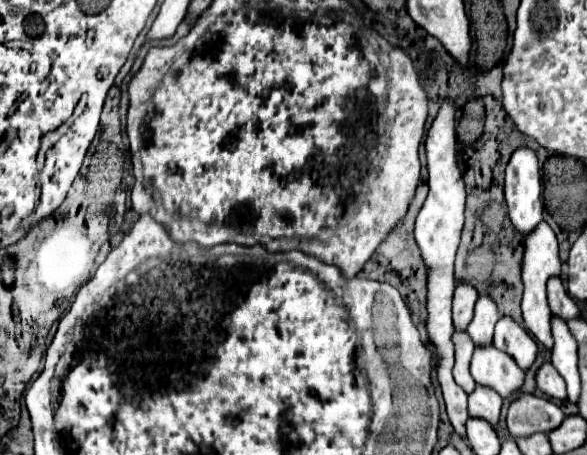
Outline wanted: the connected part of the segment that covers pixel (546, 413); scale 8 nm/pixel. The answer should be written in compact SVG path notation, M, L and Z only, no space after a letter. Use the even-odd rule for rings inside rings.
M518 393L516 399L510 403L508 407L508 415L506 415L506 423L508 423L508 431L512 437L520 437L520 435L532 435L532 433L550 433L552 429L556 429L564 419L564 411L550 399L546 397L536 397L530 393Z

